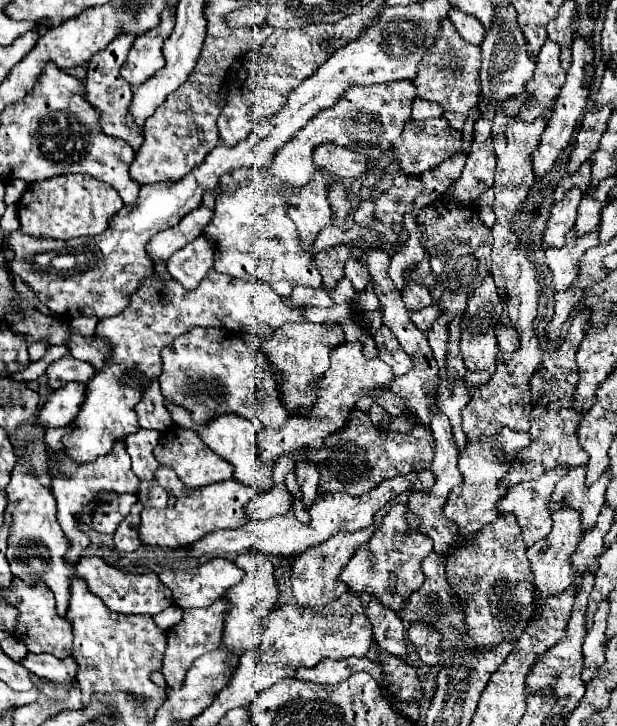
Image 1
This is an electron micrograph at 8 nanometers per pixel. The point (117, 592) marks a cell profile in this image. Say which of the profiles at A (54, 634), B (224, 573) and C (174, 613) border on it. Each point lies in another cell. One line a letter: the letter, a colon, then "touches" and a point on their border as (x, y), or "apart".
A: apart
B: touches (166, 587)
C: touches (164, 610)

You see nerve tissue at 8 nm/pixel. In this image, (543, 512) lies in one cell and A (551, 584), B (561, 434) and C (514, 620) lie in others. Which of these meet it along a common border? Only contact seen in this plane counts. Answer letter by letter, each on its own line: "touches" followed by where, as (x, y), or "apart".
A: touches (547, 535)
B: touches (545, 472)
C: touches (518, 525)

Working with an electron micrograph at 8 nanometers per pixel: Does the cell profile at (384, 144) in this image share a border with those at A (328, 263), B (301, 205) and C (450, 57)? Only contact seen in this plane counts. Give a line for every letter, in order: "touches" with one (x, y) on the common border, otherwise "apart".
A: touches (319, 273)
B: touches (291, 218)
C: touches (415, 88)

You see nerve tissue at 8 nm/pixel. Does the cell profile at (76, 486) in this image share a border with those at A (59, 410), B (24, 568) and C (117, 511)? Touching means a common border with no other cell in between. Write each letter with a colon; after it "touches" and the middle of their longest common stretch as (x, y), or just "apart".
A: touches (58, 427)
B: touches (62, 530)
C: touches (109, 490)

